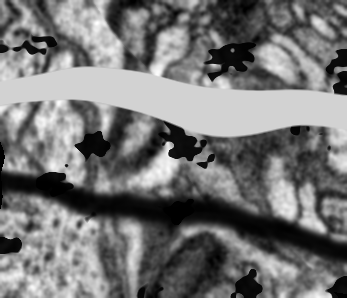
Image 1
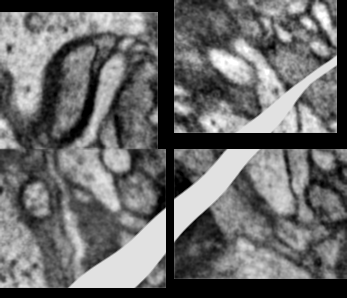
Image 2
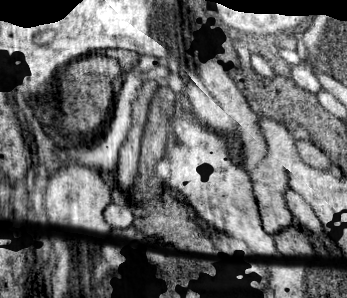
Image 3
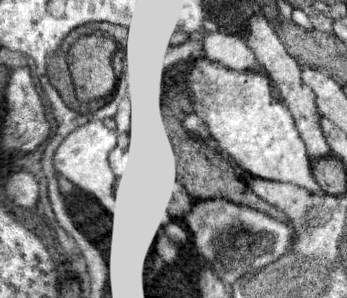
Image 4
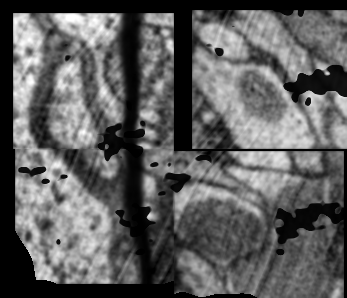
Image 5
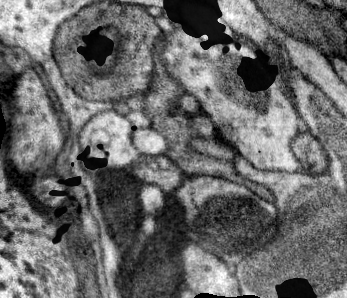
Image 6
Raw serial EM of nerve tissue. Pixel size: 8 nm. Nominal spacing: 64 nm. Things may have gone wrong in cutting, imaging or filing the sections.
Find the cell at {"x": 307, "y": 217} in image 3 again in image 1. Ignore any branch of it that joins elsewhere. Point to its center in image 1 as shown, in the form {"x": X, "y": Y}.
{"x": 345, "y": 163}

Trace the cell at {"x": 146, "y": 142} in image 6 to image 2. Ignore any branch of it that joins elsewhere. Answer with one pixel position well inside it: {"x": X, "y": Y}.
{"x": 117, "y": 160}

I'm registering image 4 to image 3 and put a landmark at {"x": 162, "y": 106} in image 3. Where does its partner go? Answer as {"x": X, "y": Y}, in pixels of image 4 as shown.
{"x": 197, "y": 76}

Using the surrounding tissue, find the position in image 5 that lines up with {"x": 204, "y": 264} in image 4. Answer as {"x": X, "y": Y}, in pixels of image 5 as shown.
{"x": 186, "y": 243}

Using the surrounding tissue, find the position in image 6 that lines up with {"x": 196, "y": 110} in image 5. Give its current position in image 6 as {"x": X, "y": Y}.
{"x": 184, "y": 98}

